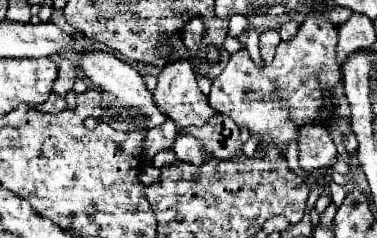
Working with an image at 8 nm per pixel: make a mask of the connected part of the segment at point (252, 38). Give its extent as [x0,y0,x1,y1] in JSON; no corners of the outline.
[245,30,263,68]

